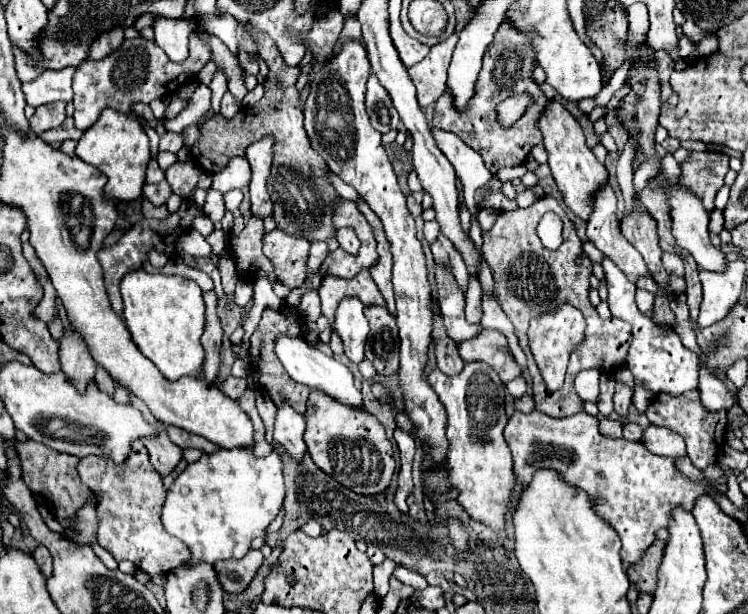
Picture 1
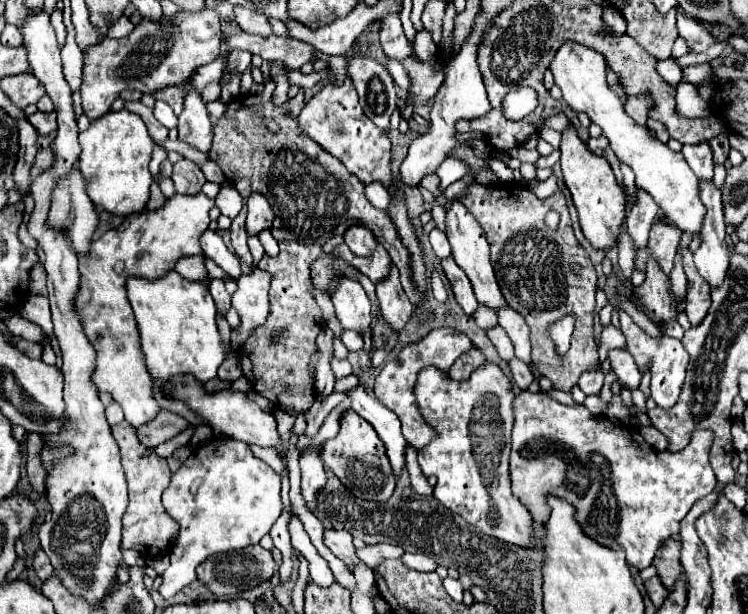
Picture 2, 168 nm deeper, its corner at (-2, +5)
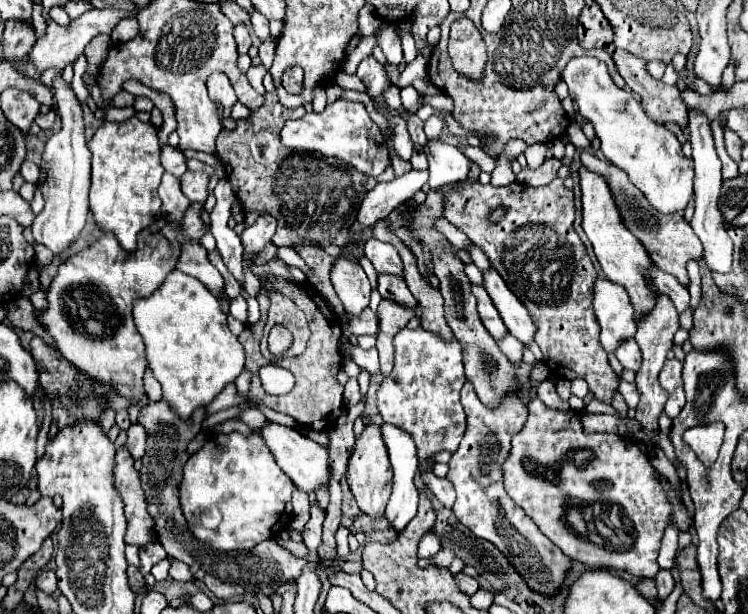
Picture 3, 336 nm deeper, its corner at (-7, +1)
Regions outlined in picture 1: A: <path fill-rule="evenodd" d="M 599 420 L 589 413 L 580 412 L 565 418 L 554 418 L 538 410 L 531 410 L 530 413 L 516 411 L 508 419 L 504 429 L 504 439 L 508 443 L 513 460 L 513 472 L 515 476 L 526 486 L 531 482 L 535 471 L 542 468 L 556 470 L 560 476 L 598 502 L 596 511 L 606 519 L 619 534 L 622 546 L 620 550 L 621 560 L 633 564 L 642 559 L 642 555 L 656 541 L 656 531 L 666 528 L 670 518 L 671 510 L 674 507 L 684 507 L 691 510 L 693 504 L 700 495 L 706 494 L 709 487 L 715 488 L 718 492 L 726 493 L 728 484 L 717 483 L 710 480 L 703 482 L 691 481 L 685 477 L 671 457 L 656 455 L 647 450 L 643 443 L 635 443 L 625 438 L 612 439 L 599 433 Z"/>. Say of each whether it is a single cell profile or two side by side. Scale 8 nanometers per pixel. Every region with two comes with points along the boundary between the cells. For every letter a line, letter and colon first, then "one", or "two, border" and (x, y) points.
A: one

